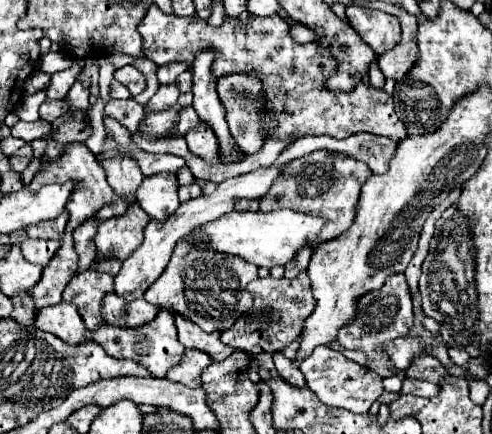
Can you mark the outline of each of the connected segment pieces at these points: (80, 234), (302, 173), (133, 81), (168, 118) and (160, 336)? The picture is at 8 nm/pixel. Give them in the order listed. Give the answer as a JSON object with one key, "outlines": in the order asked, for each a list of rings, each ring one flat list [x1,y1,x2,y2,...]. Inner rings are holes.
{"outlines":[[[91,215,85,223,81,223,75,231,73,231,73,237,75,237,75,251,79,255,79,271,85,271,93,265,95,257,97,257,97,247,93,243,93,237,97,233,97,227,99,227,99,219,95,215]],[[313,151,285,165,285,171,281,171,281,175,273,181,273,187,259,201,259,205,261,211,287,207,299,213,323,217,325,220,323,232,309,237,311,242,322,243,338,237,351,227,355,219,355,205,359,201,361,185,369,177,371,177,371,169,353,157,333,155,331,151]],[[127,65,127,67,117,69,115,71,115,81,119,81,121,85,125,85,131,91,131,95,143,93,143,89,147,85,145,83,145,75,137,67,133,67,133,65]],[[169,107,169,111,145,111,145,117,139,123,139,133,149,133,155,137,169,135,169,131,173,131,173,123,177,123,175,107]],[[159,309,157,317,151,323,145,323,143,327,137,327,137,329,113,327,109,323,103,323,97,331,87,331,85,335,89,335,89,341,101,345,107,351,107,355,113,355,115,359,133,359,135,363,145,365,153,377,165,377,165,373,181,361,185,351,185,347,177,339,175,317,171,311,165,311,165,309]]]}

